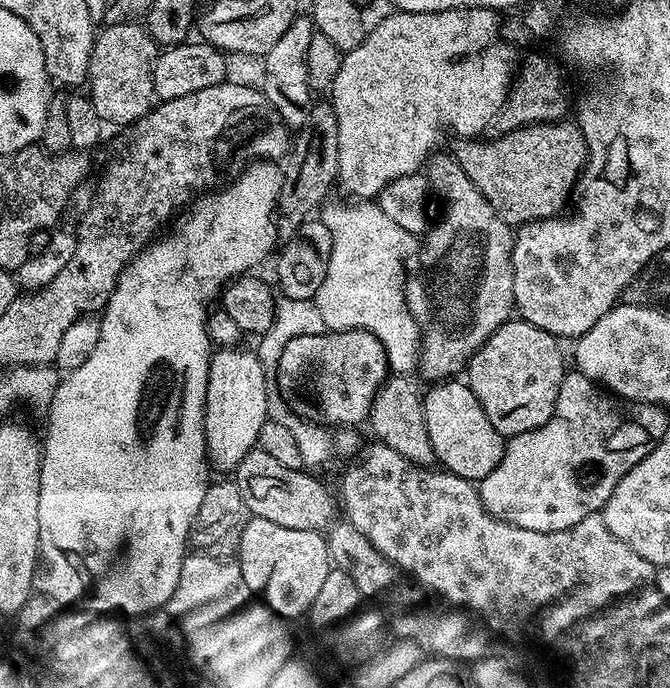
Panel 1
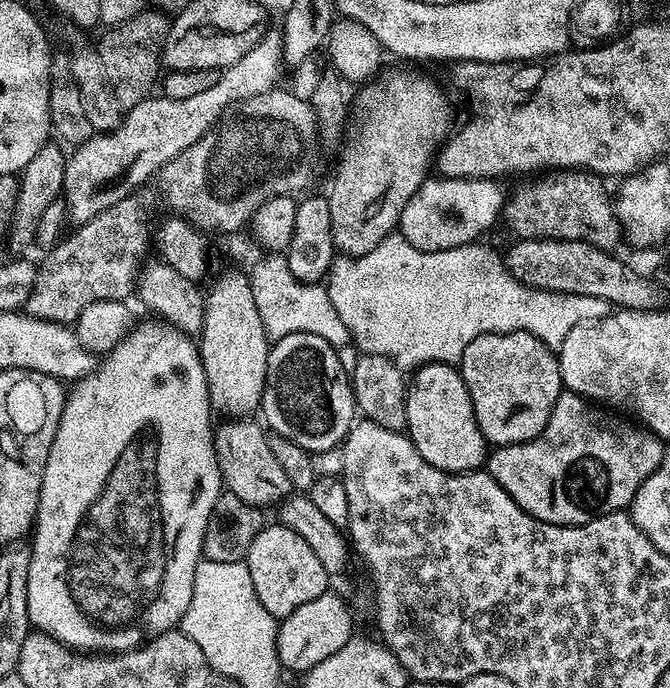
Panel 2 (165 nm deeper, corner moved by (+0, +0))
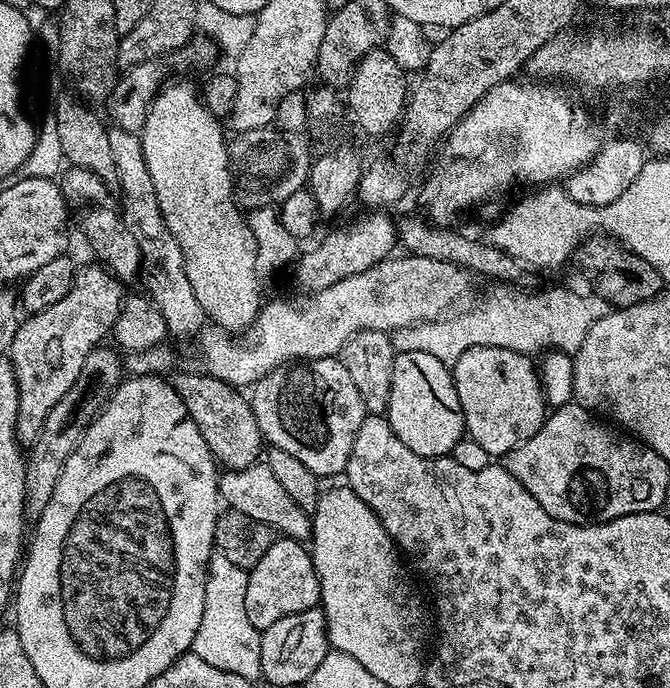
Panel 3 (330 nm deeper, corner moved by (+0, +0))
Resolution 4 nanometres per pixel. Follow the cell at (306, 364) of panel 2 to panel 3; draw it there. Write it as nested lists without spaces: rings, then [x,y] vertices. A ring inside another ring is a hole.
[[[327,356],[278,367],[251,389],[250,403],[260,432],[271,447],[286,450],[286,454],[294,454],[294,458],[298,458],[298,462],[302,462],[306,470],[316,477],[339,477],[347,469],[358,426],[362,426],[366,413],[362,394],[358,394],[358,386],[354,386],[354,381],[350,379],[350,370],[346,370],[343,359]]]

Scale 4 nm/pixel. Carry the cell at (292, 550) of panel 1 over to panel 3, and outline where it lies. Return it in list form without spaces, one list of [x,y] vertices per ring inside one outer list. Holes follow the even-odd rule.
[[[273,539],[270,550],[266,550],[266,554],[262,554],[247,573],[246,618],[250,618],[250,626],[263,630],[274,626],[274,622],[281,618],[302,614],[302,610],[310,610],[320,604],[320,583],[312,554],[299,540]]]

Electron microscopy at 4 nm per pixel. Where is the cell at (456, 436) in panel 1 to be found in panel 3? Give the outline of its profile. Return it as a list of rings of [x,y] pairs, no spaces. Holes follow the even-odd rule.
[[[397,351],[394,374],[390,380],[390,402],[386,413],[394,434],[414,454],[447,456],[455,453],[456,443],[465,435],[464,415],[458,402],[458,390],[452,381],[452,369],[434,354]]]

